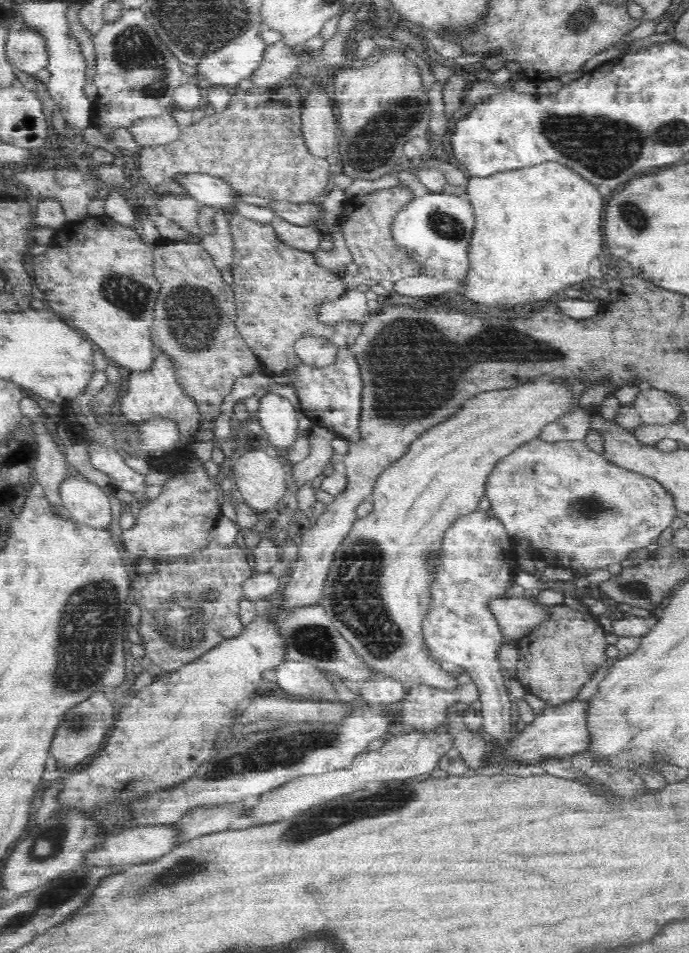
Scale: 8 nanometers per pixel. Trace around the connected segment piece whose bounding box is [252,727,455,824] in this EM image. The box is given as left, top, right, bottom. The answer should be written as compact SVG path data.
M444 727L430 728L430 730L413 728L412 732L402 733L397 737L391 736L378 750L370 750L352 758L354 762L350 762L346 768L334 768L318 776L306 775L264 794L259 798L258 806L252 810L252 816L262 820L258 824L269 824L281 818L292 818L294 814L301 813L318 802L354 792L362 782L376 782L376 784L384 780L407 782L420 774L431 773L439 766L440 758L455 746L454 741L454 737Z

